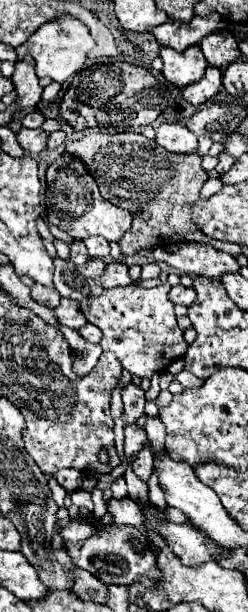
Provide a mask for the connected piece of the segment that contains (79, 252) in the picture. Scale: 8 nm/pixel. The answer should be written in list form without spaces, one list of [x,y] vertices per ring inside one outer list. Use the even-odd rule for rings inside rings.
[[[73,240],[71,242],[71,254],[69,254],[69,260],[77,266],[83,266],[85,262],[89,262],[89,256],[87,256],[87,248],[81,240]]]

